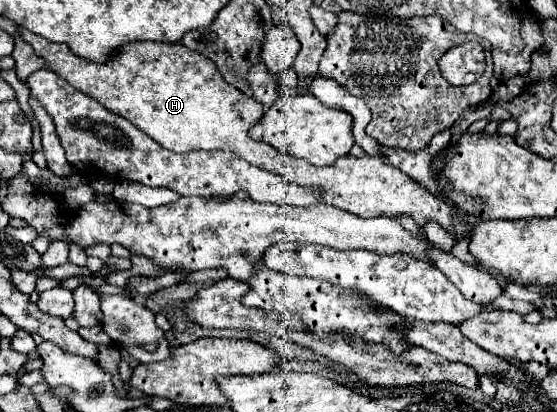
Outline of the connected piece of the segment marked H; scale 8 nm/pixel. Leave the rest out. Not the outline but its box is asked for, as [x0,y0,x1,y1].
[17,26,471,236]

